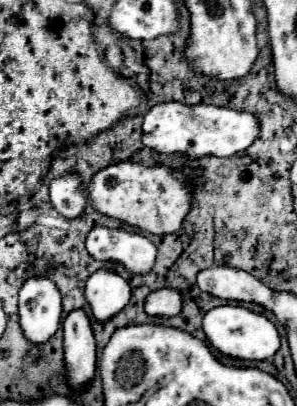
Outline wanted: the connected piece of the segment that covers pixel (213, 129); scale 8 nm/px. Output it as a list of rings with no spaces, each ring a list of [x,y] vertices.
[[[179,101],[157,103],[145,113],[143,145],[159,153],[183,153],[187,157],[217,155],[229,157],[245,151],[261,135],[261,125],[255,113],[237,111],[217,105],[185,105]]]

